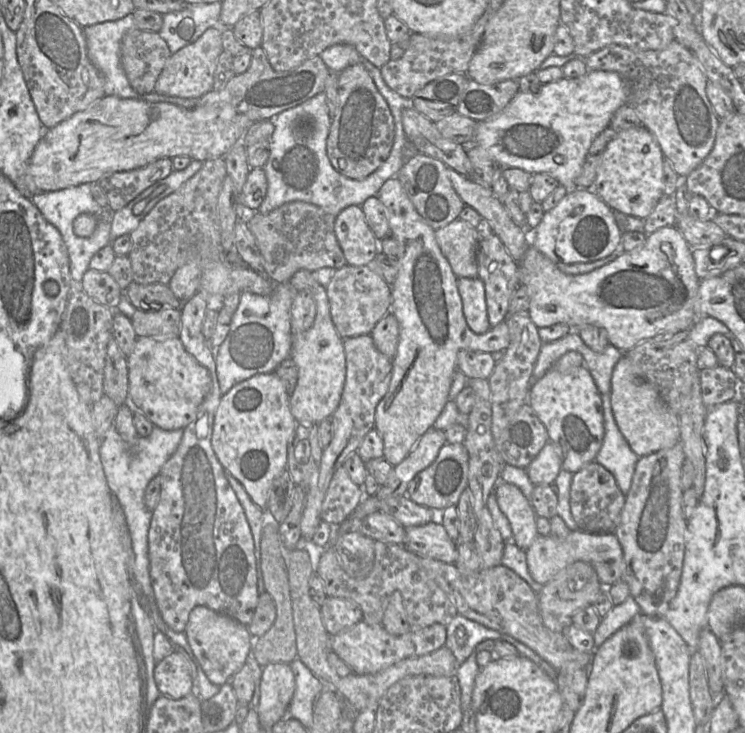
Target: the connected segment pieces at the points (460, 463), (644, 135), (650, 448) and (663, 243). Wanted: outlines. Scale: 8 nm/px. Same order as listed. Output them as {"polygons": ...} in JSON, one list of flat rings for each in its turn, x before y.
{"polygons":[[[463,443,442,446,435,461,419,472,410,482,406,495,415,503,442,512,450,506,457,506,460,495,468,487,469,459]],[[644,126,620,130,606,145,597,165,596,178,592,186,586,188,593,191,613,211,625,215,646,219,664,195,663,152,654,135]],[[625,354,616,363,611,378,611,407,617,426,638,457,668,449,680,442,680,419,646,381]],[[674,225,663,227,646,236,641,248,623,252,610,263,589,273,563,273,551,259,530,245,518,262,519,286,527,290,530,304,527,314,538,328,563,323,572,329,596,325,606,330,609,343,622,352,631,350,659,333,690,330,702,317,694,312,700,279,695,272,692,249]]]}

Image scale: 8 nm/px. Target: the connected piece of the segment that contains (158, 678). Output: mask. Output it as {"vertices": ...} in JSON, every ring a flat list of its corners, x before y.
{"vertices":[[176,649,156,663,154,669,154,680,160,695,173,700,191,693,195,676,190,658]]}

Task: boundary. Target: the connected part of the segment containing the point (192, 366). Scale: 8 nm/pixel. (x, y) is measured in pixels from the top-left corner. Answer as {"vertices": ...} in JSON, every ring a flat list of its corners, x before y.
{"vertices":[[137,337,127,367,130,401,154,426,166,431,189,425,212,386,208,370,187,353,177,337]]}

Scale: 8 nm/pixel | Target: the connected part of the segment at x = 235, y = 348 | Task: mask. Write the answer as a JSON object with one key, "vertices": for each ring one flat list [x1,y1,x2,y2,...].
{"vertices":[[289,283,273,284,273,291,268,296,257,295,248,291,240,294,240,300,230,324,229,333,215,352,215,363,221,394,226,394,232,387,256,374,274,372,277,366,290,357,292,349,292,333,290,308,298,293]]}

